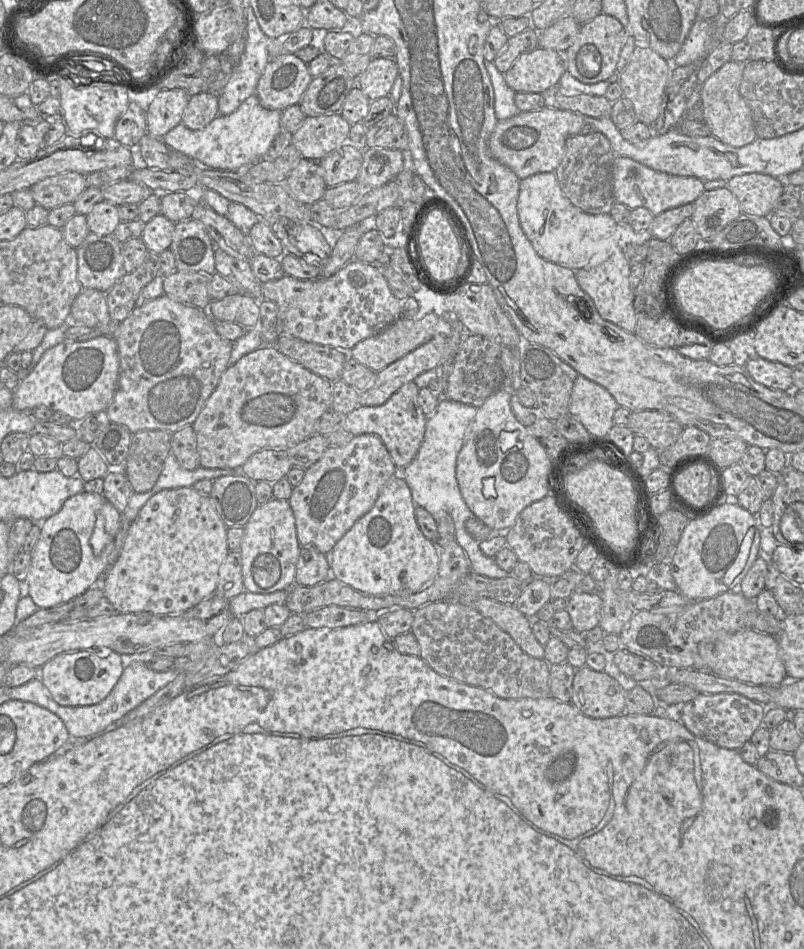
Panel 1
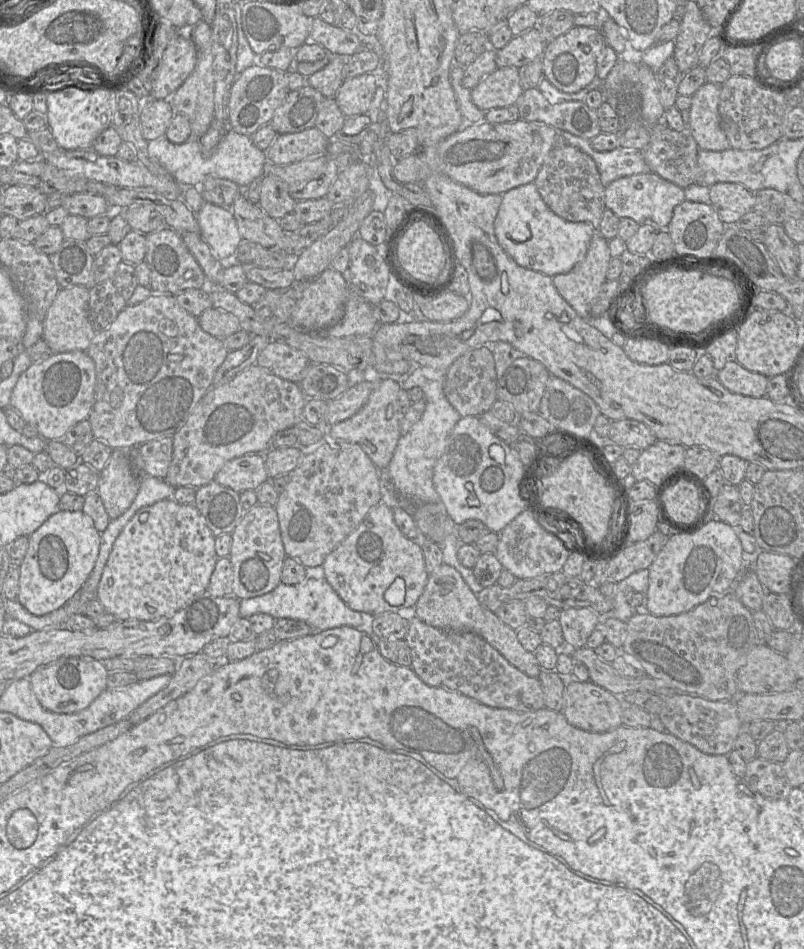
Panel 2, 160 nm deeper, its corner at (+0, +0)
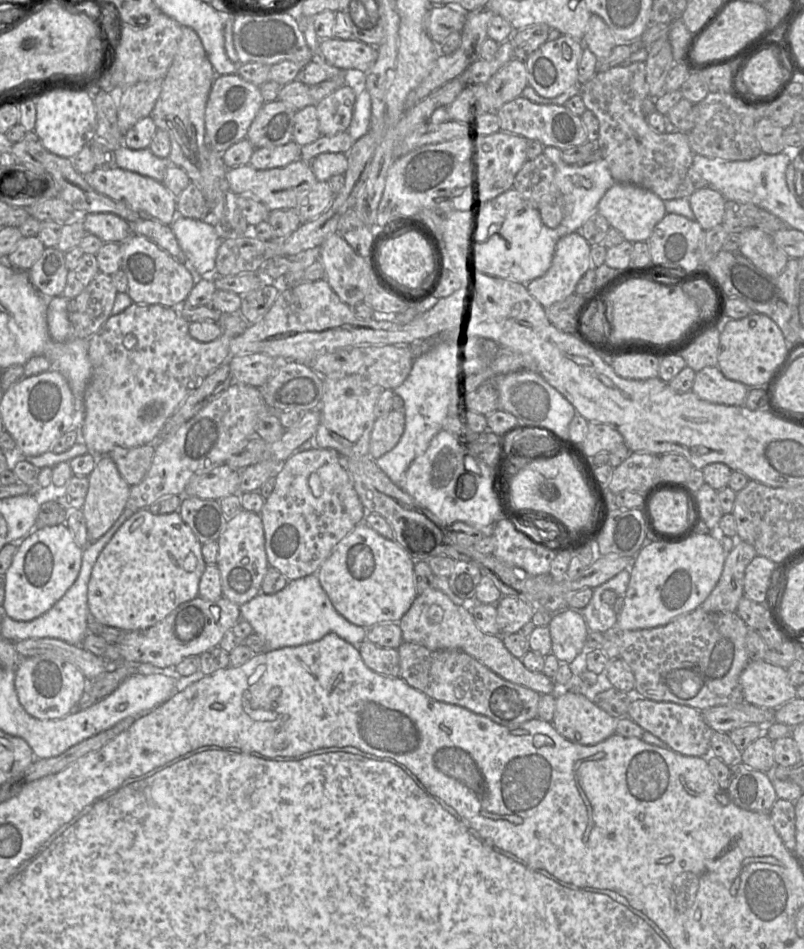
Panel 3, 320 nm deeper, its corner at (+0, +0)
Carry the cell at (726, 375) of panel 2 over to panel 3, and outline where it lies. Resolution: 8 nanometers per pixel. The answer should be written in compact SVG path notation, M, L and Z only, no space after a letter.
M705 367L696 372L691 391L713 404L743 406L749 387L727 379L718 367Z

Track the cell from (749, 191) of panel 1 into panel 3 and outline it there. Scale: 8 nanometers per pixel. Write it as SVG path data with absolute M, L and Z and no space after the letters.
M705 187L695 191L688 197L694 219L704 231L722 223L725 197L713 187Z

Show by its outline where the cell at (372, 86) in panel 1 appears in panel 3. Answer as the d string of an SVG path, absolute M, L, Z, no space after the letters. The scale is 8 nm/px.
M344 84L316 104L321 136L332 136L348 129L356 102L356 91Z

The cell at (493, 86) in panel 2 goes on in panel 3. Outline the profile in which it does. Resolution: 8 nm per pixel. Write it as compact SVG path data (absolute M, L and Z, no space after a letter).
M485 84L468 85L445 108L449 120L468 124L491 111L491 97Z

